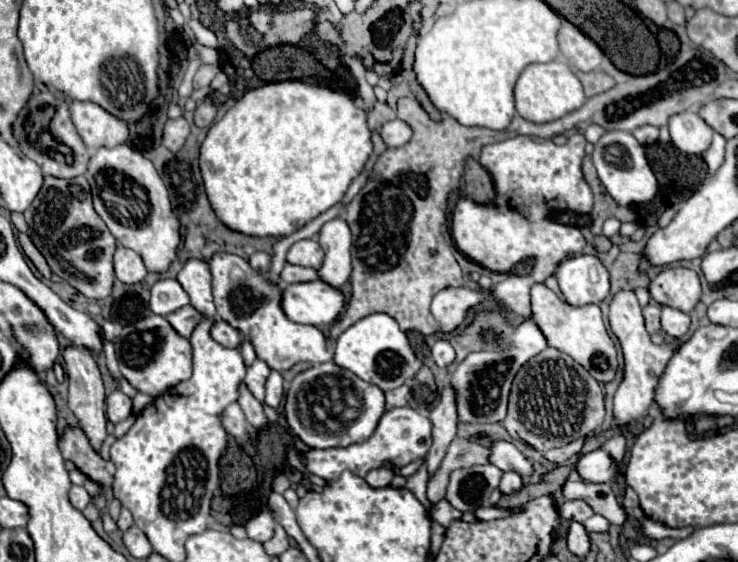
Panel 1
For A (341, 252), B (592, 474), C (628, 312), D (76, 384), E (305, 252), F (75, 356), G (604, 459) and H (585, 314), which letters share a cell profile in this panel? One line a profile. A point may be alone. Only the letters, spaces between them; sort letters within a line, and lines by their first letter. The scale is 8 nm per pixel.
A
B G
C
D F
E
H

